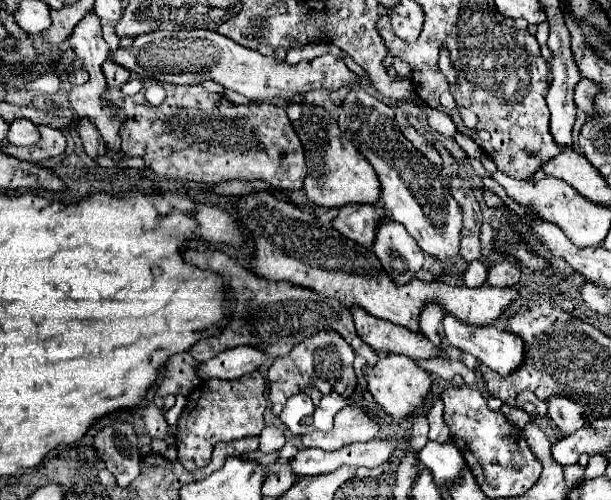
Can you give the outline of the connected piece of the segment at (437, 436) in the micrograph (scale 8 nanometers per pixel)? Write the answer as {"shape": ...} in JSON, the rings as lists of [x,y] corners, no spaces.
{"shape":[[[436,399],[436,401],[434,401],[434,407],[432,407],[430,413],[428,413],[428,438],[431,441],[444,443],[450,439],[450,431],[448,431],[448,427],[446,427],[446,423],[442,421],[442,415],[444,415],[444,401],[442,401],[442,399]]]}

